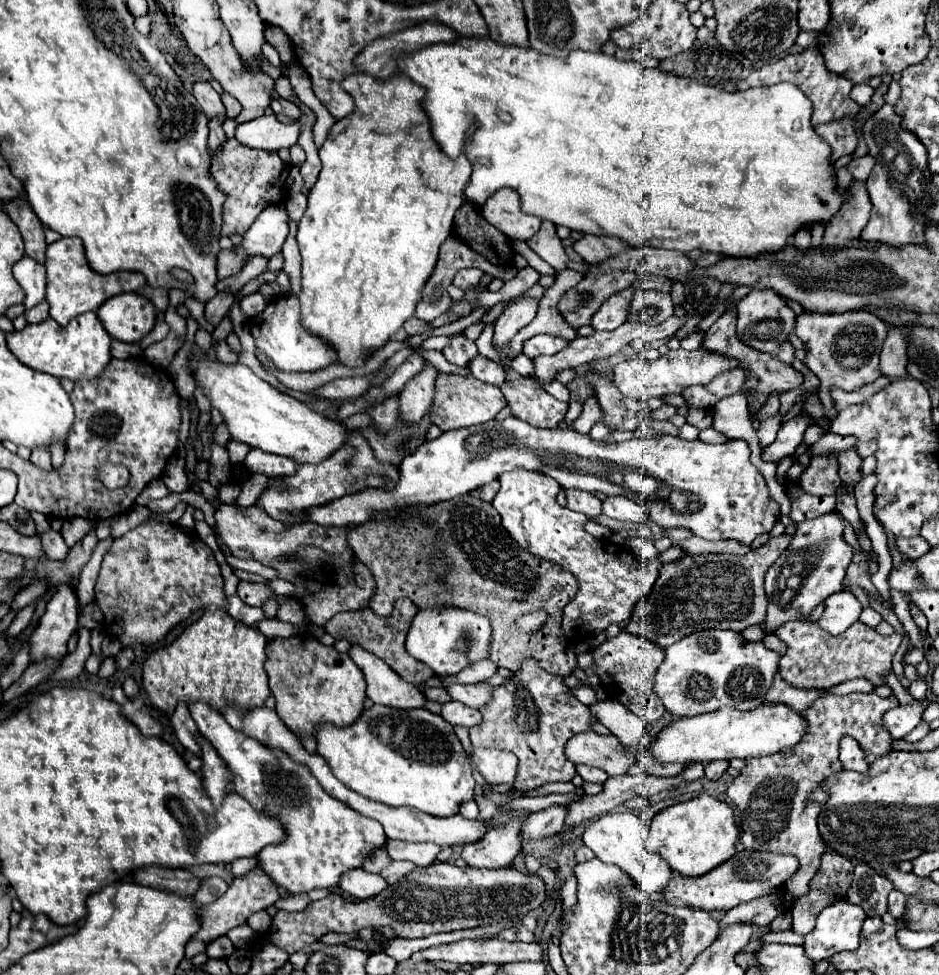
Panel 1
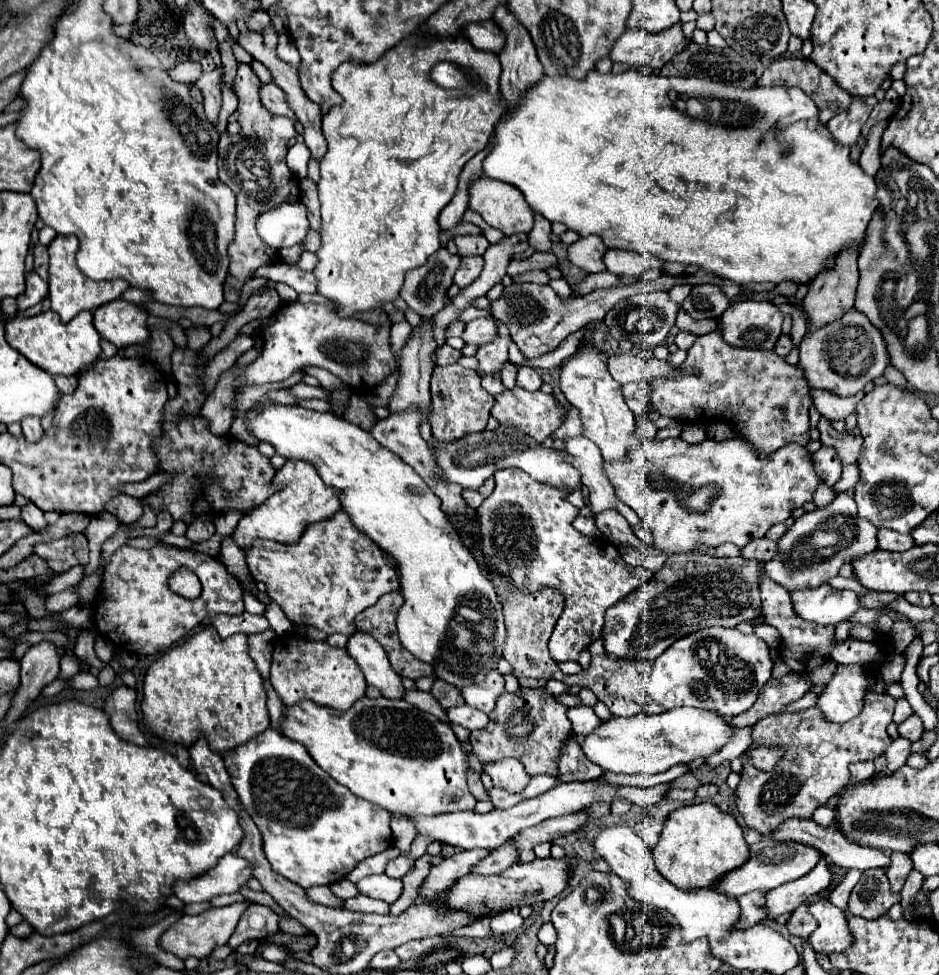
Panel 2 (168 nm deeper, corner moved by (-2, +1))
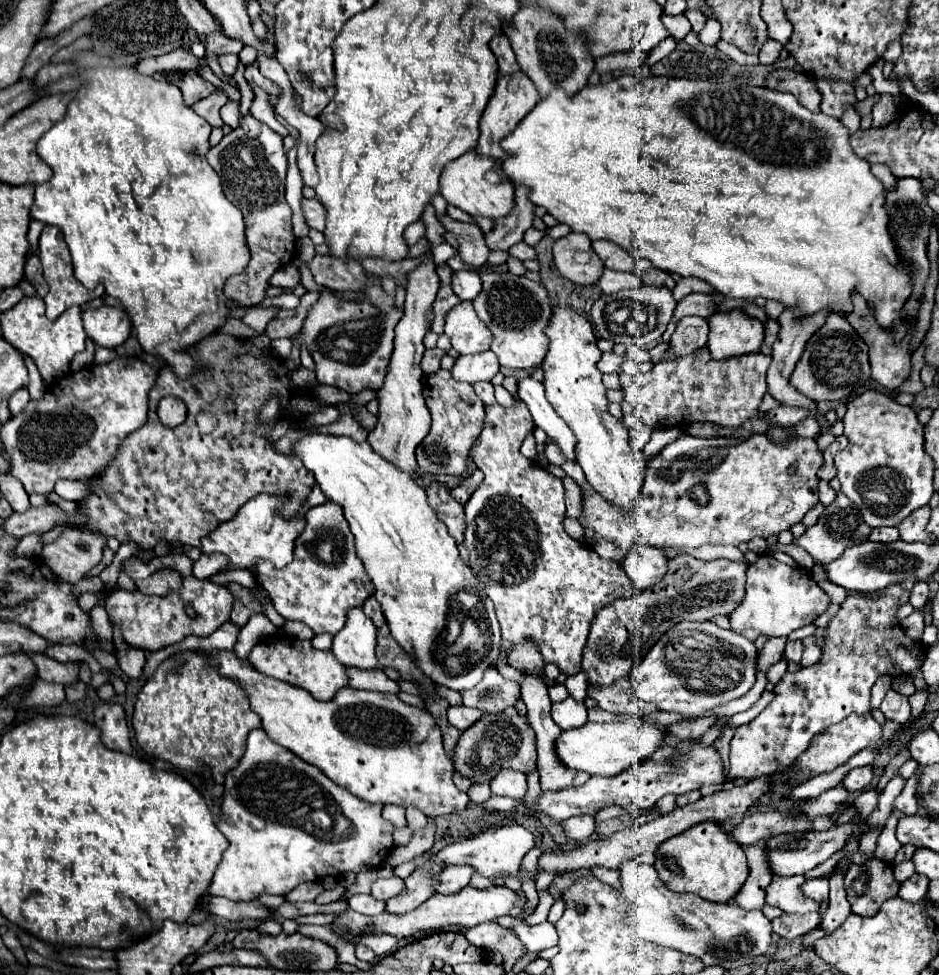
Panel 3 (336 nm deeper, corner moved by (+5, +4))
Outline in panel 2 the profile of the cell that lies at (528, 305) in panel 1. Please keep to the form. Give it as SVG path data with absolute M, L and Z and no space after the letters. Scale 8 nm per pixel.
M499 336L497 342L491 342L489 346L481 346L477 350L477 360L479 360L479 368L477 374L485 376L485 374L495 374L503 368L503 364L507 362L507 338Z

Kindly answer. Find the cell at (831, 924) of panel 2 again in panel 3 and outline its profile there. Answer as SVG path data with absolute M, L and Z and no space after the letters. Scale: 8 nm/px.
M804 875L774 877L772 883L766 887L766 903L780 907L784 913L818 911L820 905L802 895L801 883L797 883L797 880L806 880L806 878Z

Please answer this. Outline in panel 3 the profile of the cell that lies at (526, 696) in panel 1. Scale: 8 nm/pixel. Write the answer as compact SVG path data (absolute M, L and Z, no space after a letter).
M508 707L498 715L484 715L478 723L474 723L474 727L462 733L456 747L454 767L472 783L488 783L504 767L530 773L532 769L536 769L536 759L536 739L528 717L520 717L514 707Z

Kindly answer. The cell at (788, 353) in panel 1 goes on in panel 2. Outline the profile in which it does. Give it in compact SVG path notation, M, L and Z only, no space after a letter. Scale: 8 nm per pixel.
M781 334L779 336L779 340L777 340L777 344L775 344L775 352L781 356L781 358L785 358L787 354L789 354L789 350L793 348L793 342L791 342L791 336L789 334Z

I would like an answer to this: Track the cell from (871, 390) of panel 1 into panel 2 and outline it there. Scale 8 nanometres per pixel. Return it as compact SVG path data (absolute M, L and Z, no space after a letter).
M811 390L813 406L827 420L845 420L855 410L855 406L863 398L863 394L865 392L857 392L855 396L849 396L849 398L837 398L837 396L825 394L821 390Z

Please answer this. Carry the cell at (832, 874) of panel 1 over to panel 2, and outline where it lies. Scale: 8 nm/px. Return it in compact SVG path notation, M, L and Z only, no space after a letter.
M801 904L797 910L793 910L789 922L787 922L787 930L793 934L793 936L799 936L799 938L809 938L809 934L817 928L817 922L815 918L807 912L807 904Z

